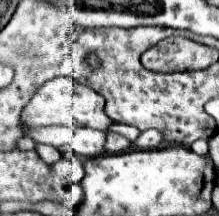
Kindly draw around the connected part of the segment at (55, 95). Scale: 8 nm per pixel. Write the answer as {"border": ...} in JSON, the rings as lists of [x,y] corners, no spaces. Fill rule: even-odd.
{"border":[[[56,77],[48,83],[44,83],[38,93],[32,97],[30,107],[24,109],[22,121],[28,127],[46,127],[46,125],[68,125],[68,127],[92,127],[106,131],[108,125],[112,125],[112,119],[104,113],[104,97],[92,91],[86,85],[76,83],[68,77]]]}

